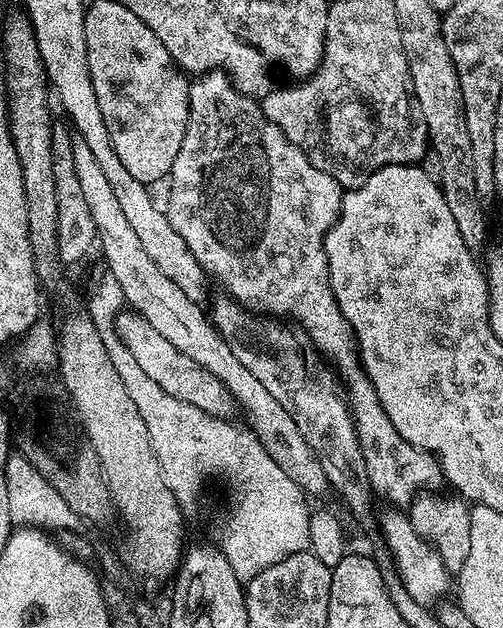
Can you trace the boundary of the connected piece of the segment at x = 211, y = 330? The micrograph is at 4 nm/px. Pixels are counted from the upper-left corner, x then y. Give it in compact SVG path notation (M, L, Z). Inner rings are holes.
M81 139L73 140L74 147L74 171L78 171L78 183L82 186L82 195L86 198L86 203L90 203L90 215L94 215L94 227L98 231L98 249L104 252L104 257L108 260L107 272L122 287L122 295L126 302L127 308L131 312L142 315L158 335L163 335L169 343L174 343L182 355L190 355L194 363L206 367L210 375L230 391L233 402L237 406L244 408L244 413L252 417L250 428L252 434L266 447L266 455L298 483L298 487L305 491L311 489L329 488L329 483L324 478L322 463L314 455L314 451L302 439L302 431L298 431L298 423L262 387L261 381L253 375L252 372L239 361L238 355L230 351L230 345L226 339L222 339L216 326L212 324L211 316L204 313L201 302L190 299L183 293L178 286L172 282L167 275L158 268L158 263L146 255L146 250L142 248L142 243L138 239L137 233L130 227L130 222L125 218L122 207L115 197L110 183L106 180L106 175L102 167L98 167L98 162L94 159L90 147Z

